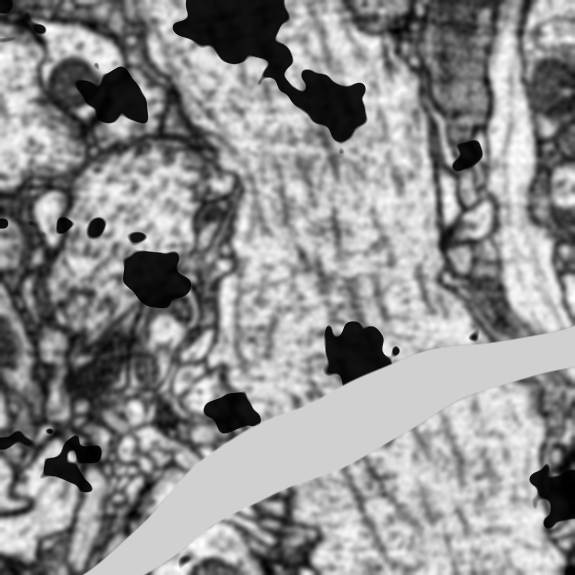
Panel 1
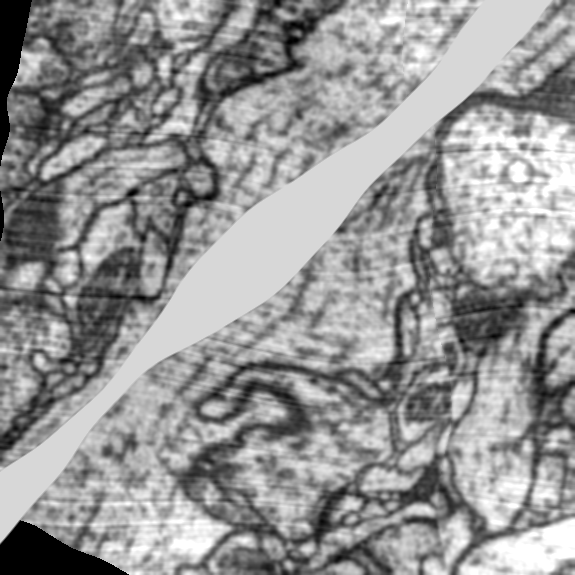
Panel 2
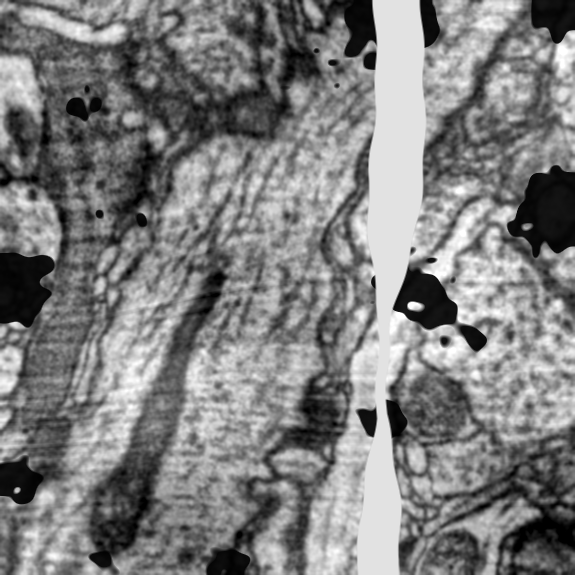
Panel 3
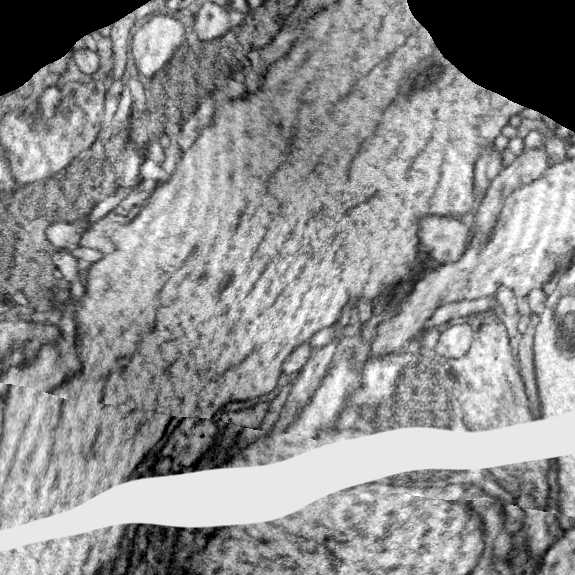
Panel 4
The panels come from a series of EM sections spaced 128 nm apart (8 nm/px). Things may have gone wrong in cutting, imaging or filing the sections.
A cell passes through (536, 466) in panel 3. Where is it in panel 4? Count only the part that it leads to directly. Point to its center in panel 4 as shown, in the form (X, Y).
(516, 516)

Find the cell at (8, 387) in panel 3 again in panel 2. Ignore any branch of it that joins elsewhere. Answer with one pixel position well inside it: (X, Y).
(86, 146)

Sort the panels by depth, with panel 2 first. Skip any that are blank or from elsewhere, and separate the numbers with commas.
2, 1, 4, 3

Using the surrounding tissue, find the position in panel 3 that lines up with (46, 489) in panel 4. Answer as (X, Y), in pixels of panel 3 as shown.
(338, 77)

